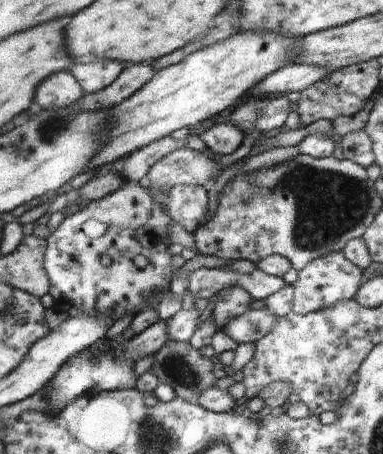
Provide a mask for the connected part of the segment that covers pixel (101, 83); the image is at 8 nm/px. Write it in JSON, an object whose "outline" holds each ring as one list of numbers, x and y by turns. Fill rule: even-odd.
{"outline":[[98,60,94,63,71,64,67,70,76,77,85,95,107,88,125,69,119,61]]}

